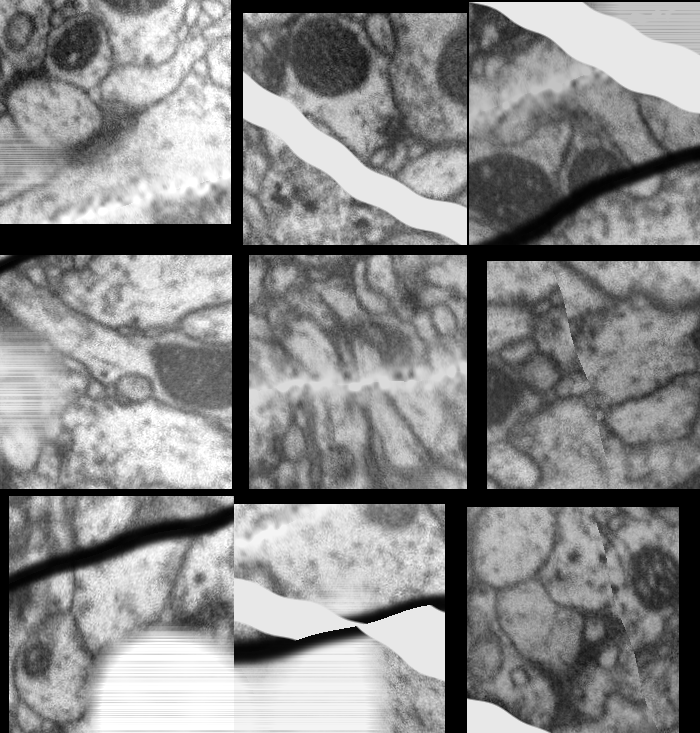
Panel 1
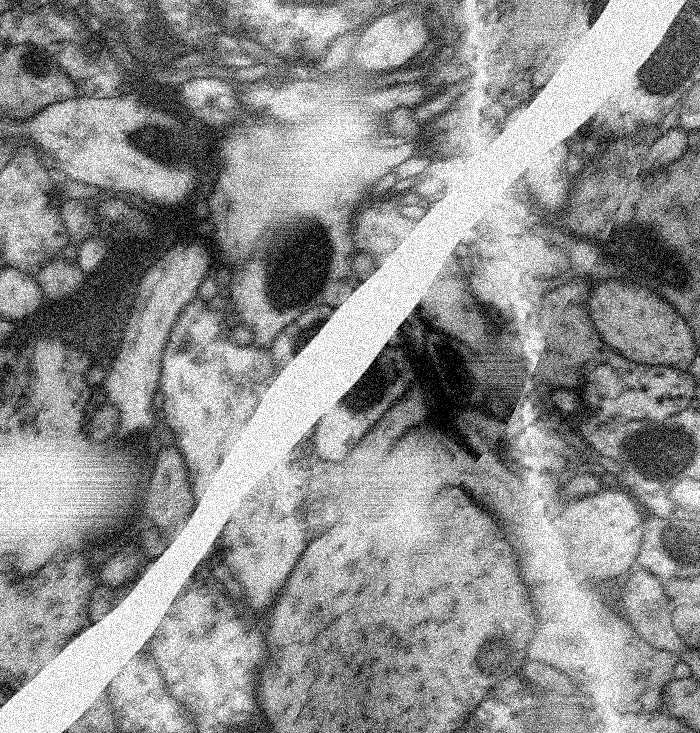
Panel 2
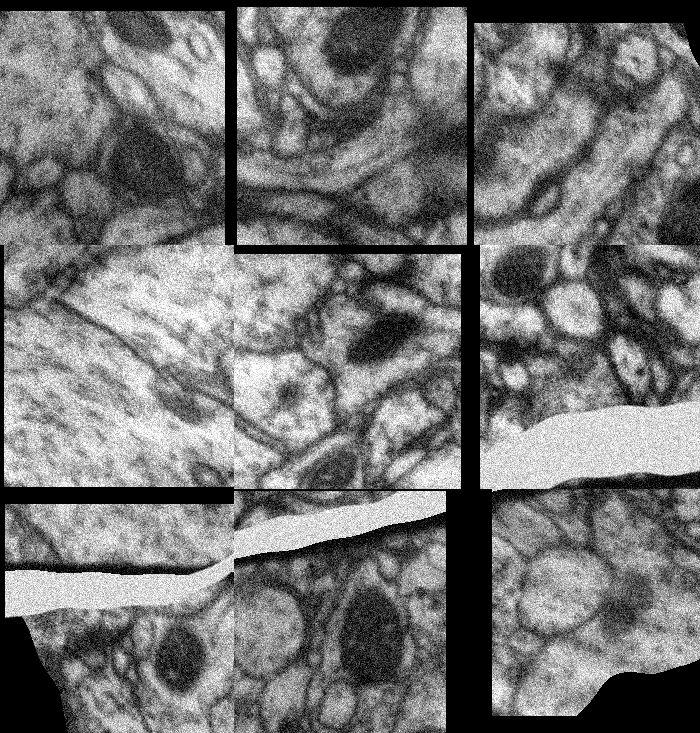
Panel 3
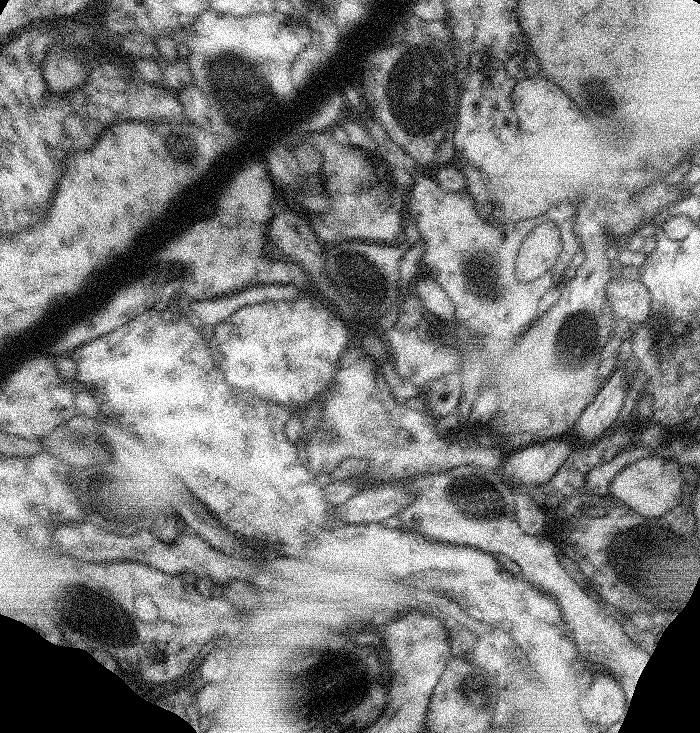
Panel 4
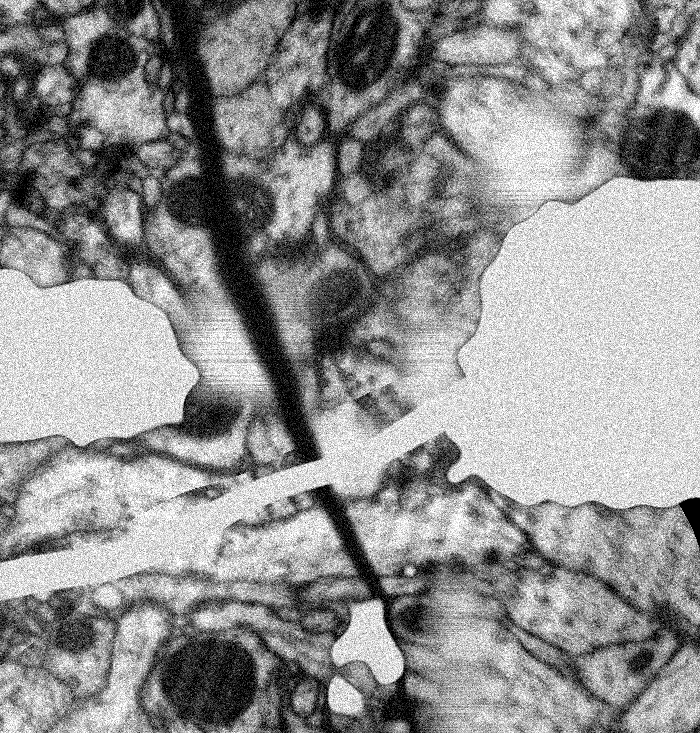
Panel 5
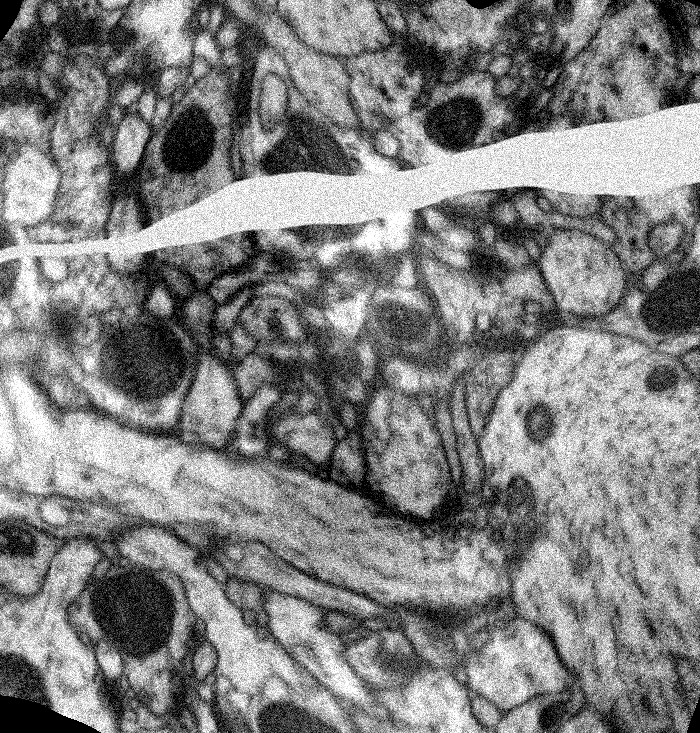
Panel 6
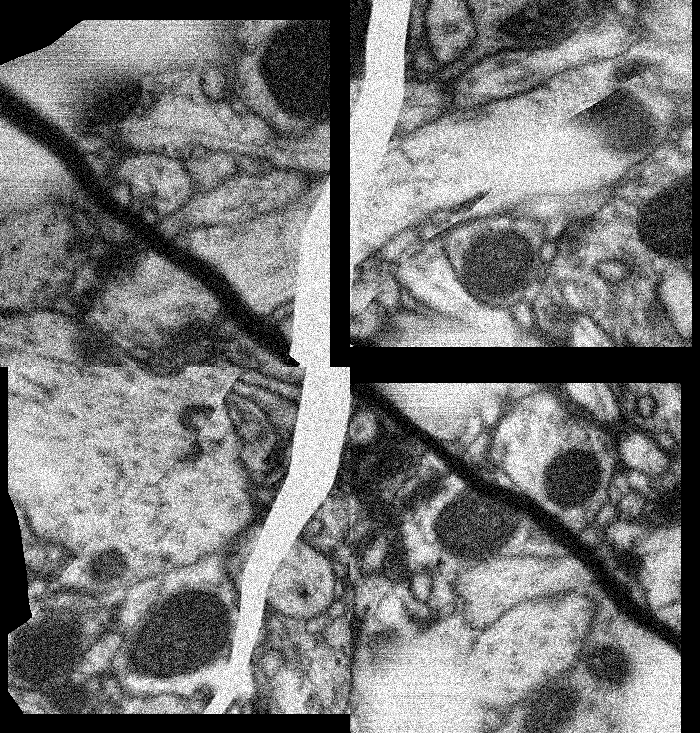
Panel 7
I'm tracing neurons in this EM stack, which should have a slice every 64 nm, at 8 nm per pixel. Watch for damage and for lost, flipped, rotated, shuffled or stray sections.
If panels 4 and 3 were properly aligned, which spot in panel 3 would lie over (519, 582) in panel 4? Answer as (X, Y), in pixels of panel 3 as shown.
(556, 178)

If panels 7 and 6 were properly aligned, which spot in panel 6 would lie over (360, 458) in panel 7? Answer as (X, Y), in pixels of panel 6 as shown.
(411, 349)

